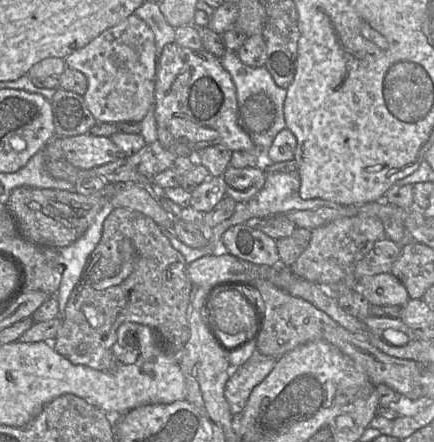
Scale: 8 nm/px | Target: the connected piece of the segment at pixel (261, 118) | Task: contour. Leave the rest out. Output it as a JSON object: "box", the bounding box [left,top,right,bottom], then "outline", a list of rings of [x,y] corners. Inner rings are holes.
{"box":[220,50,287,161],"outline":[[[226,50],[220,58],[224,69],[230,74],[236,88],[238,103],[238,125],[263,152],[263,160],[267,161],[267,152],[275,136],[286,127],[284,118],[284,101],[287,90],[279,87],[265,66],[250,67],[241,62],[237,52]]]}

